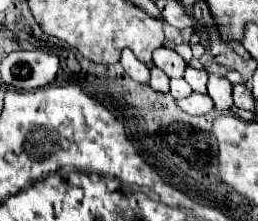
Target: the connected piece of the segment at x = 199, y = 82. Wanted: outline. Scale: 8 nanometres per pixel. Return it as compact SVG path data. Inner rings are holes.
M185 69L185 81L191 85L193 91L197 93L207 93L207 73L203 69Z

